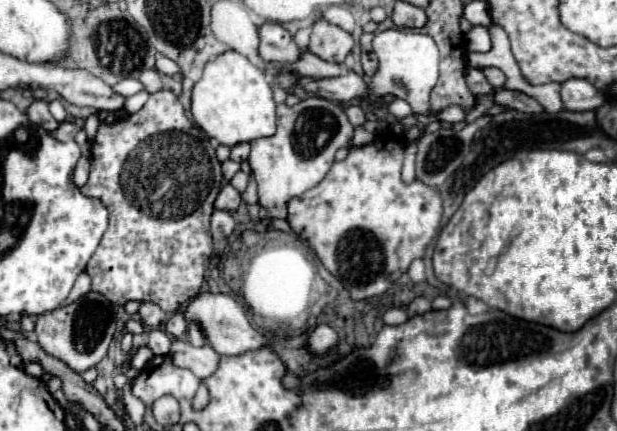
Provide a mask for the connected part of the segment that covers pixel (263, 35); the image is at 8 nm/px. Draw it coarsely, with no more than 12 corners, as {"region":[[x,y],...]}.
{"region":[[278,23],[260,27],[260,57],[294,63],[302,57],[294,35]]}

